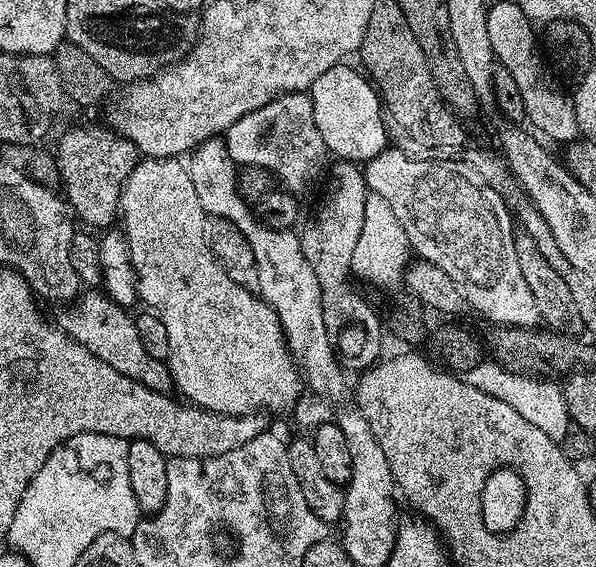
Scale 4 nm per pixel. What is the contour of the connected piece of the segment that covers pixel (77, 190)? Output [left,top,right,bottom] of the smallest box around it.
[57,127,141,227]

